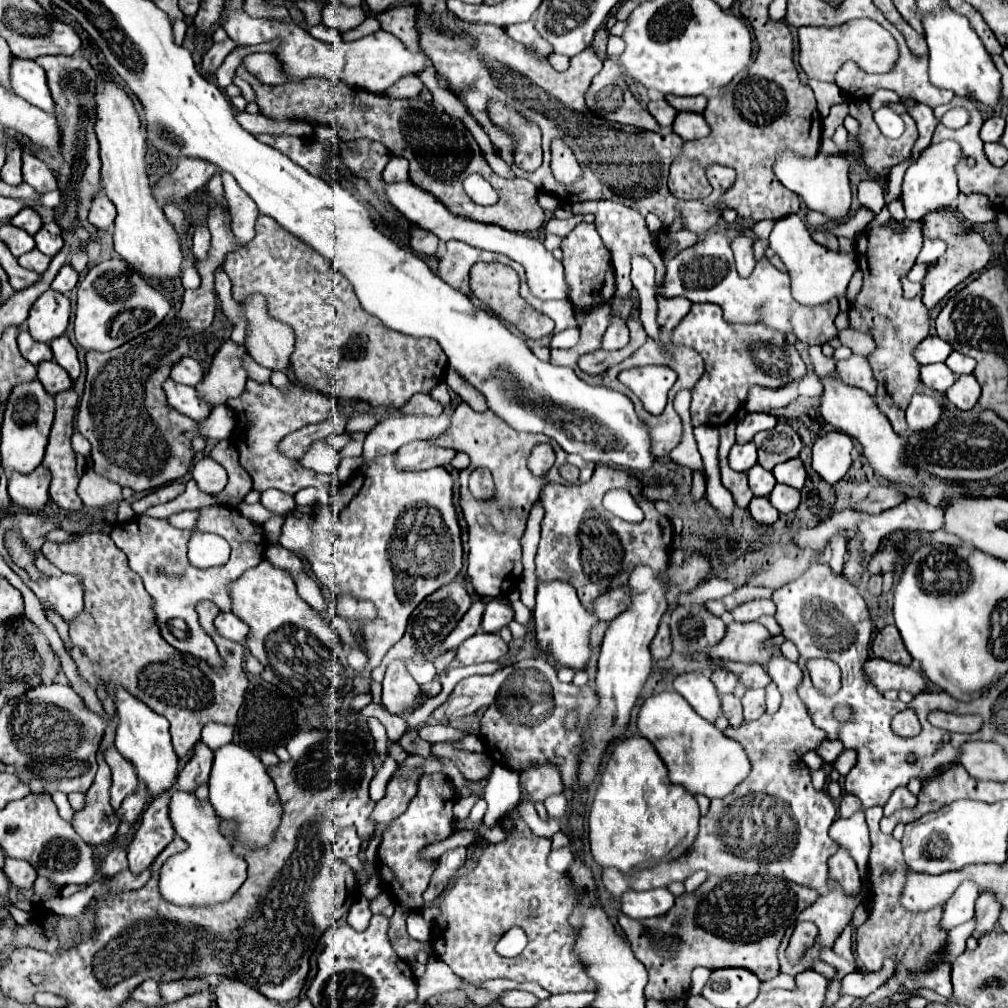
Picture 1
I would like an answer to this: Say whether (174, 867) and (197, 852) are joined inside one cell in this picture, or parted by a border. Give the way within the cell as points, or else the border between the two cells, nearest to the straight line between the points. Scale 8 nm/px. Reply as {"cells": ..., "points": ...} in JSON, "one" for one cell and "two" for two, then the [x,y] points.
{"cells":"one","points":[[185,863]]}

